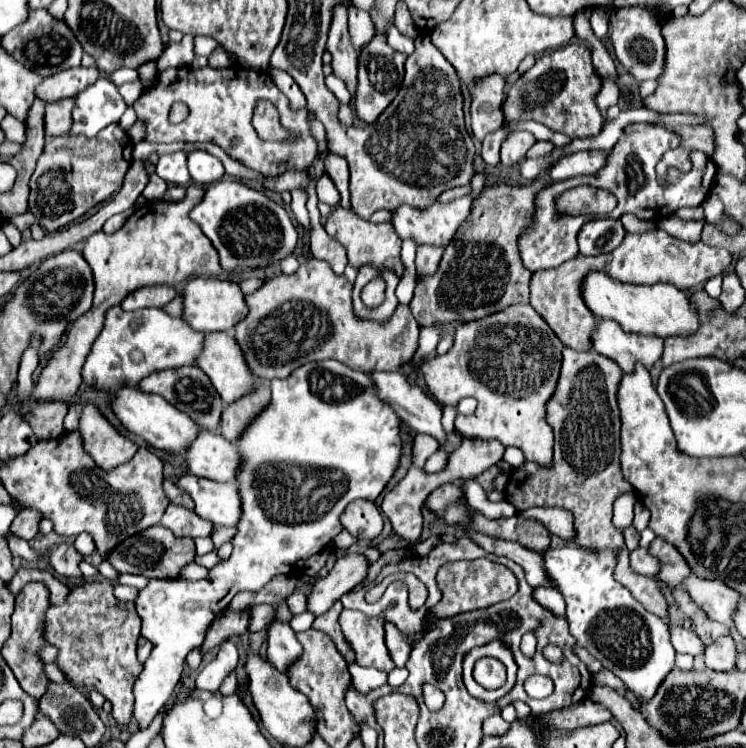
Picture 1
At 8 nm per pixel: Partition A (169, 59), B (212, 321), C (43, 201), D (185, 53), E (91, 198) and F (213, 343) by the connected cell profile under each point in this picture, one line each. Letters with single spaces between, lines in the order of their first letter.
A D
B
C E
F

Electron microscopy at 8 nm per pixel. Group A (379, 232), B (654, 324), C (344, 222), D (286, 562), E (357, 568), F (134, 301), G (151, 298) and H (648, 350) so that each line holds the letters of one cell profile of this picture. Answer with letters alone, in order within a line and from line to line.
A C
B
D
E
F G
H

